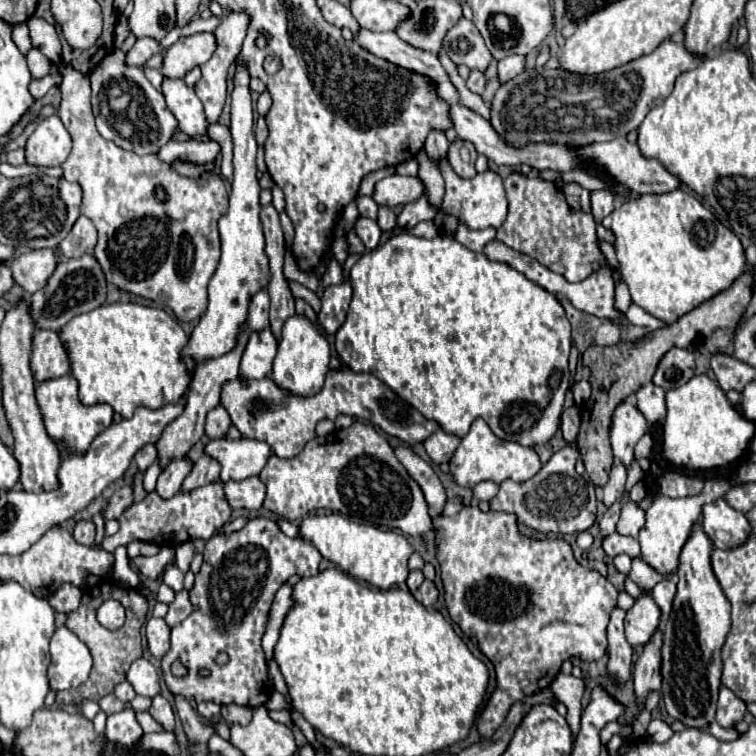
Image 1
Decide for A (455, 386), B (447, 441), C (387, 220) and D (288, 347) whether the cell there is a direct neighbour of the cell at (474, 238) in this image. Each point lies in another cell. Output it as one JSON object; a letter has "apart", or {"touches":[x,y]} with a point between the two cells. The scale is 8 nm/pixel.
{"A":{"touches":[465,246]},"B":"apart","C":"apart","D":"apart"}

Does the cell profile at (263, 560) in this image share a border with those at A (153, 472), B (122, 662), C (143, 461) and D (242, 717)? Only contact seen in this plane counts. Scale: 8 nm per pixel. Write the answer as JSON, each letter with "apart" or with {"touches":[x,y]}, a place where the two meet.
{"A":"apart","B":"apart","C":"apart","D":{"touches":[238,704]}}

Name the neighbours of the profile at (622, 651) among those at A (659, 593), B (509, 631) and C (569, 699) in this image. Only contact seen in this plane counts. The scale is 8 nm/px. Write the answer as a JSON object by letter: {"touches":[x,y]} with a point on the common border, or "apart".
{"A":"apart","B":{"touches":[607,626]},"C":"apart"}

